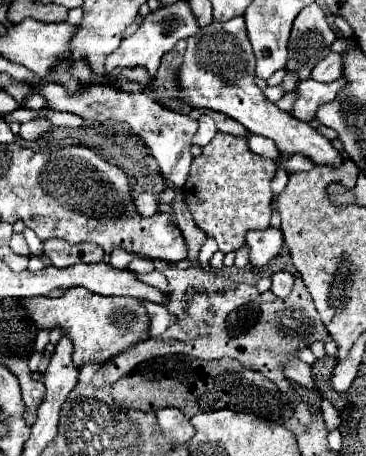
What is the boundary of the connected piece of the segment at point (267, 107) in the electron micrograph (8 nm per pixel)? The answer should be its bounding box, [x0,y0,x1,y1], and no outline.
[180,16,344,166]

